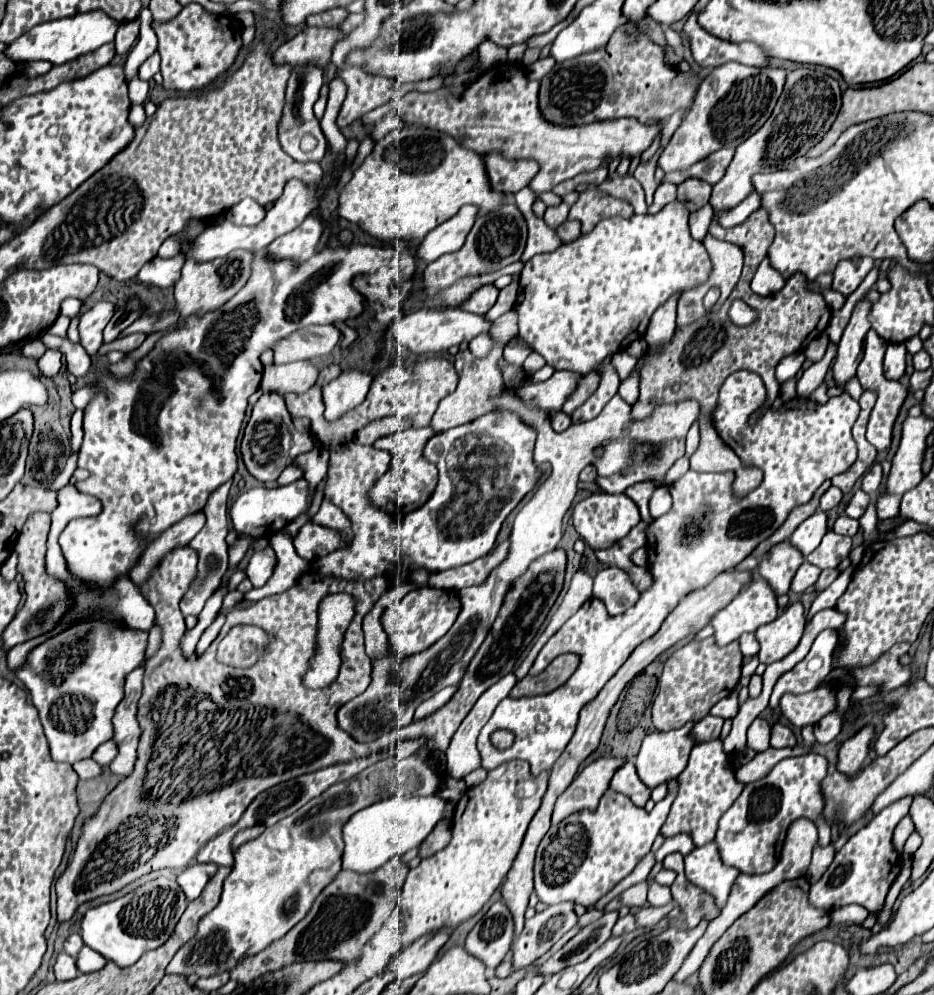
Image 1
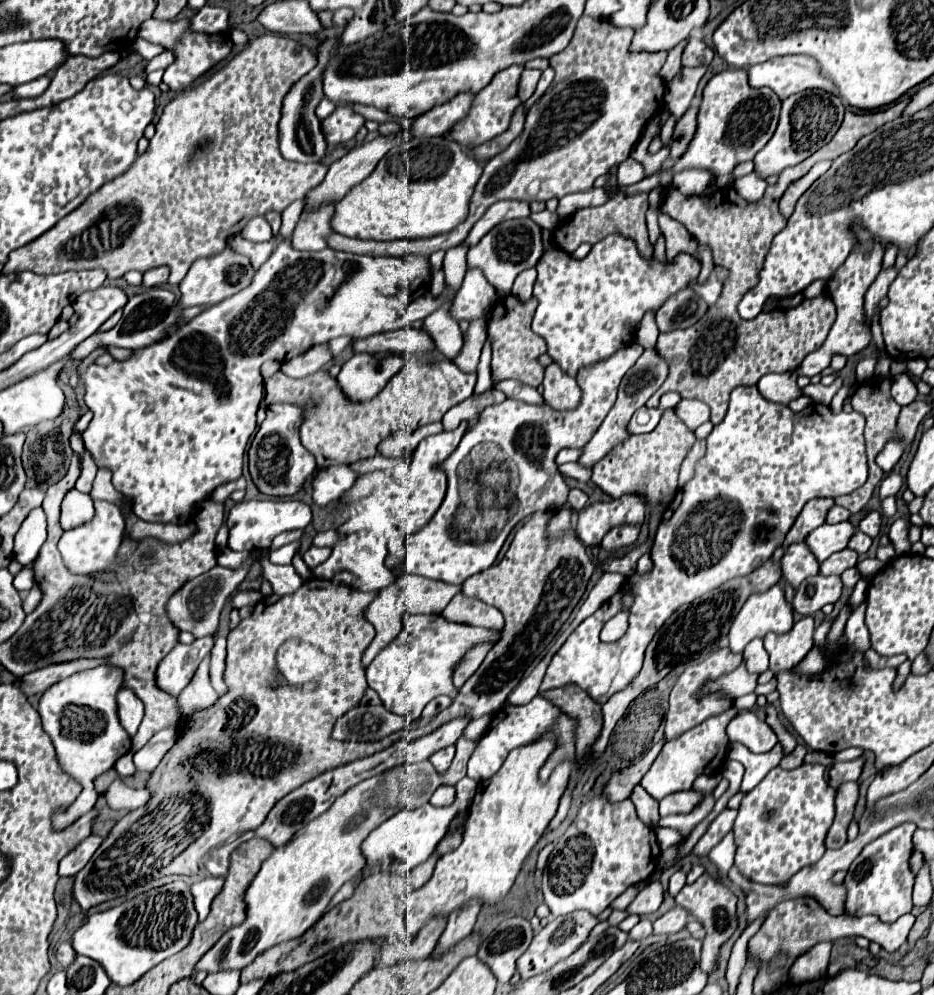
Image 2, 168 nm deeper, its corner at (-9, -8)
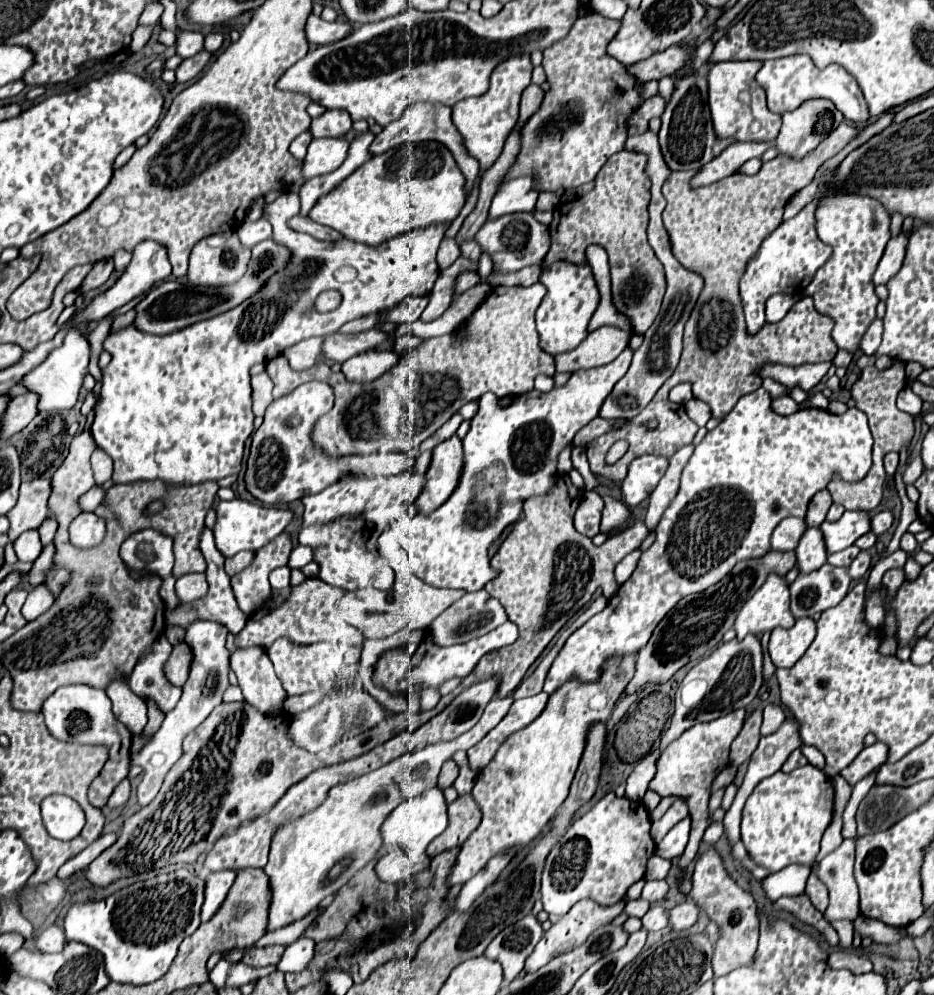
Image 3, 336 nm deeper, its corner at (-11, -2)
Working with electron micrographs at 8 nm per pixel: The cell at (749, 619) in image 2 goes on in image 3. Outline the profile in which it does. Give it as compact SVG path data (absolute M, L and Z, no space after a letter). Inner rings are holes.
M771 574L765 584L743 604L735 620L737 640L743 640L747 634L765 634L773 628L791 628L795 624L793 614L789 612L789 586L777 574Z

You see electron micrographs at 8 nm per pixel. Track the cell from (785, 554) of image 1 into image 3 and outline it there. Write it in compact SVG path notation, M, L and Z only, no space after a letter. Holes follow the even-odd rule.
M819 528L805 530L805 534L799 540L799 546L795 548L795 554L797 554L797 568L801 574L813 572L827 562L827 550Z

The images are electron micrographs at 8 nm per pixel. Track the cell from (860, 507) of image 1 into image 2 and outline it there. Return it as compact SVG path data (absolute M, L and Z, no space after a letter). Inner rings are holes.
M875 510L869 512L869 514L861 520L859 530L865 532L867 536L871 536L871 538L879 536L879 530L881 530L881 516L879 516L879 512L875 512Z

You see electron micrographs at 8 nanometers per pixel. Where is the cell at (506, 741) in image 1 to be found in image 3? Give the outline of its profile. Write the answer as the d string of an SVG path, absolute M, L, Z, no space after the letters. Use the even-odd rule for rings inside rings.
M635 656L609 660L597 682L569 680L555 690L543 714L529 726L511 734L497 750L495 758L481 770L471 796L483 812L479 828L463 842L455 864L447 876L447 886L471 880L493 856L505 850L521 852L529 846L555 816L569 794L569 784L577 770L585 736L593 722L607 720L617 698L635 672Z

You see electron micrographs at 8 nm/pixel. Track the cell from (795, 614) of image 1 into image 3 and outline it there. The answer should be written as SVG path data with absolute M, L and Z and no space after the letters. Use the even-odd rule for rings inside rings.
M799 618L793 628L775 628L769 640L769 654L777 668L791 668L815 640L815 620Z

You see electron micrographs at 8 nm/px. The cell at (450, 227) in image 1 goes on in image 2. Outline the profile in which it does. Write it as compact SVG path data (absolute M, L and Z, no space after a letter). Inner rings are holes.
M503 200L503 202L497 202L473 226L473 230L465 238L465 244L469 244L469 246L471 244L477 244L495 224L501 224L503 220L509 220L509 218L525 218L529 214L531 214L529 204L523 202L523 200Z

